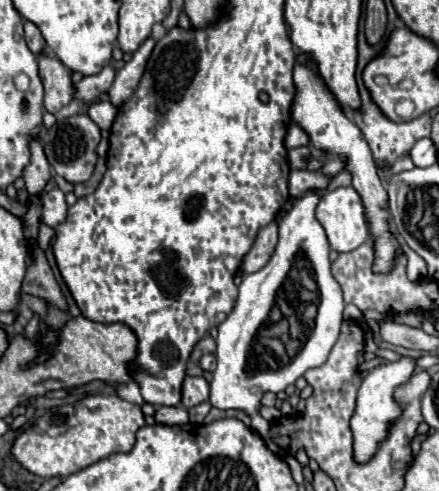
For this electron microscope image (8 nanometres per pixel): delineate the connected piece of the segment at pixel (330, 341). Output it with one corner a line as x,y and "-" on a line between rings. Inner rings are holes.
306,190
302,196
292,198
292,208
284,214
284,218
278,224
278,244
270,262
262,270
244,276
242,284
238,286
236,304
232,312
226,316
226,320
218,326
218,338
216,338
218,348
216,348
214,380
210,382
210,404
220,410
246,412
252,420
252,430
256,430
264,438
268,448
277,455
280,447
270,435
268,420
260,416
260,398
266,392
282,392
286,386
294,384
300,376
304,376
306,370
318,368
328,360
330,350
338,340
342,312
344,312
342,290
330,272
328,238
322,224
314,216
314,208
318,206
318,202
320,202
320,194
316,190
-
288,292
294,292
298,302
288,302
286,300
-
298,304
312,304
312,308
316,310
314,318
302,320
302,310
298,310

